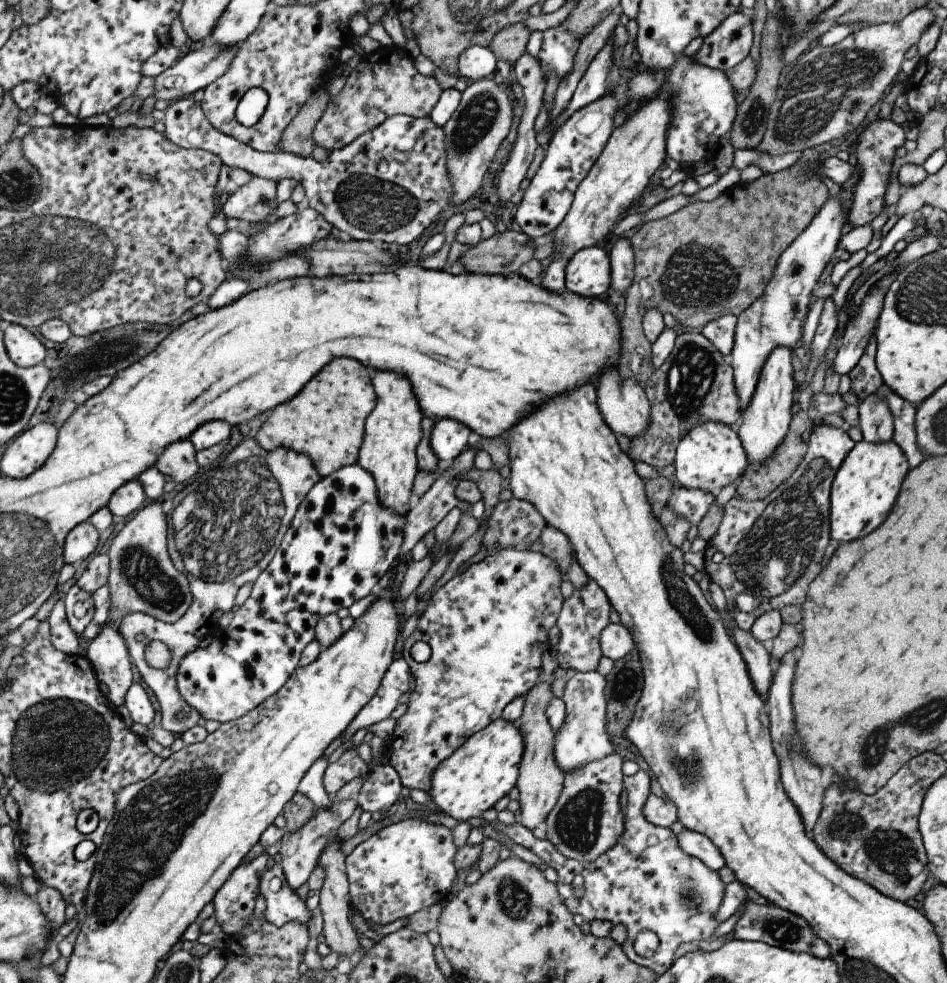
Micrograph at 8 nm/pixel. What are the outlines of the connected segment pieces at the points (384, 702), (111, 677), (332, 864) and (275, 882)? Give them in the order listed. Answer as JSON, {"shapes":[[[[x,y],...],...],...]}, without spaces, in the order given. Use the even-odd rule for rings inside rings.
{"shapes":[[[[396,655],[389,664],[385,675],[381,678],[379,688],[369,698],[367,705],[356,715],[354,720],[344,729],[341,741],[345,742],[359,728],[366,728],[381,720],[389,718],[398,705],[398,699],[408,693],[410,676],[407,664],[402,657]]],[[[104,623],[99,627],[99,634],[89,642],[84,658],[91,664],[98,682],[103,682],[107,688],[107,699],[116,708],[124,705],[124,697],[127,690],[133,684],[129,654],[123,636],[119,634],[117,627]]],[[[333,840],[329,842],[323,852],[319,854],[317,858],[317,865],[323,868],[323,885],[318,891],[319,894],[319,910],[321,910],[321,916],[323,917],[323,929],[321,934],[323,935],[324,943],[329,947],[331,952],[335,954],[351,955],[358,950],[359,944],[357,942],[357,934],[353,931],[352,925],[347,920],[347,912],[349,912],[350,899],[348,894],[348,881],[345,873],[345,856],[343,856],[340,850],[339,840]]],[[[277,859],[269,860],[265,870],[261,870],[257,886],[257,896],[261,896],[265,902],[263,918],[276,928],[287,922],[306,924],[310,911],[305,908],[305,902],[283,882],[282,868]]]]}

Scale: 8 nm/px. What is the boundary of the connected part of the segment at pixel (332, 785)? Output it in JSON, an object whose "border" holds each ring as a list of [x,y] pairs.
{"border":[[[347,749],[338,760],[328,764],[322,777],[322,786],[329,799],[337,793],[341,786],[345,786],[353,778],[365,778],[370,769],[368,764],[359,758],[356,750]]]}

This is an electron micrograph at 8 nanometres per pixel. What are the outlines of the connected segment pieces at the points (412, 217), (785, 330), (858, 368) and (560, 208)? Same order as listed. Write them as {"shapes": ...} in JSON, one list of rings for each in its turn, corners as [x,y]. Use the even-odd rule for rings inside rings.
{"shapes":[[[[191,96],[179,98],[169,103],[164,110],[161,123],[165,126],[162,133],[165,140],[183,149],[202,149],[215,154],[220,162],[230,168],[244,170],[251,177],[273,181],[275,184],[283,179],[293,179],[303,188],[304,197],[315,212],[321,214],[328,224],[345,232],[355,241],[382,240],[391,244],[405,246],[417,239],[426,228],[433,224],[437,214],[449,204],[451,198],[451,182],[445,172],[445,148],[443,148],[443,130],[435,126],[425,116],[391,116],[374,128],[357,136],[341,150],[331,151],[324,162],[315,162],[310,156],[299,157],[289,152],[256,152],[243,145],[235,138],[214,130],[205,120],[200,104],[193,102]]],[[[837,196],[829,197],[823,202],[803,233],[783,250],[775,262],[771,280],[767,282],[761,297],[736,317],[733,347],[727,358],[732,369],[733,386],[741,414],[751,402],[761,366],[769,352],[777,346],[785,346],[791,350],[795,342],[800,340],[802,325],[810,306],[809,298],[819,285],[819,276],[836,253],[839,240],[847,229],[842,207]]],[[[874,334],[867,336],[867,344],[863,348],[863,354],[853,369],[847,374],[851,381],[849,392],[855,394],[855,398],[860,402],[865,400],[869,394],[880,392],[883,389],[880,375],[877,373],[874,364],[874,355],[876,352],[876,343]]],[[[665,70],[661,74],[655,72],[641,72],[631,76],[629,80],[621,79],[611,94],[603,94],[595,102],[571,114],[551,136],[544,148],[543,160],[535,176],[529,180],[527,190],[523,192],[522,200],[517,206],[514,222],[528,238],[535,238],[549,234],[557,224],[563,220],[569,211],[576,187],[585,178],[589,168],[601,154],[613,130],[613,114],[619,106],[627,104],[629,100],[647,100],[653,94],[659,93],[659,84],[665,78]]]]}

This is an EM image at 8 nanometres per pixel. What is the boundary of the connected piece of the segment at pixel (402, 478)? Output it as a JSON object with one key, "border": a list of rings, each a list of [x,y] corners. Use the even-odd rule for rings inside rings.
{"border":[[[375,372],[371,376],[375,392],[375,407],[364,423],[364,434],[355,464],[371,476],[375,484],[376,498],[381,506],[395,514],[406,516],[408,498],[412,494],[412,482],[418,474],[415,448],[421,440],[422,414],[411,394],[407,378],[395,372]]]}

